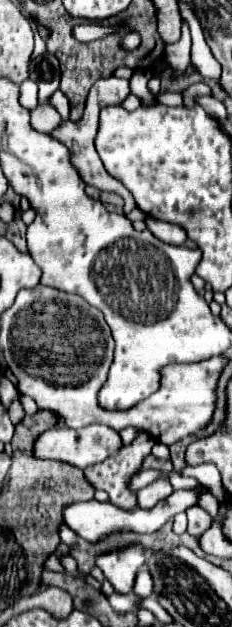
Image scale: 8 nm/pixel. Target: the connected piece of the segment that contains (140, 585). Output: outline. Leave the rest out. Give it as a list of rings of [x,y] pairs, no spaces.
[[[144,566],[144,568],[140,568],[140,572],[138,572],[138,576],[136,576],[134,592],[140,594],[140,596],[144,596],[144,598],[148,598],[148,596],[152,594],[152,590],[154,590],[152,576],[150,576],[150,572],[148,572],[148,566]]]

